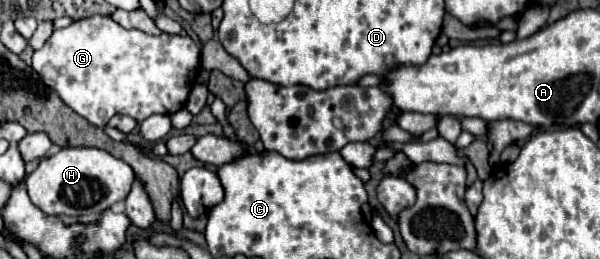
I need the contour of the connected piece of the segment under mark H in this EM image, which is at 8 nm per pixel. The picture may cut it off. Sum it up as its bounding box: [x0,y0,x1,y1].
[25,147,133,217]

